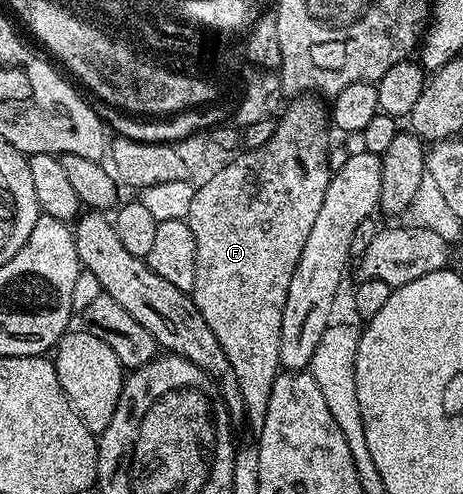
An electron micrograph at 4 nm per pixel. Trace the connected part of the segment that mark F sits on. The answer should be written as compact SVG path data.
M302 93L288 100L289 104L282 115L276 118L274 136L261 148L242 150L234 157L225 169L216 173L211 181L196 188L194 199L191 201L187 222L195 237L195 281L191 298L196 305L203 321L210 326L212 333L218 338L223 352L235 369L236 380L239 381L240 392L243 393L243 404L246 406L246 421L248 430L260 433L263 421L267 417L267 405L271 401L271 385L275 385L279 372L282 370L279 357L279 333L283 321L283 305L287 301L287 289L291 285L291 277L295 273L295 265L299 265L299 257L303 253L303 245L307 245L307 236L311 233L311 225L315 225L315 216L319 214L319 205L323 205L323 197L327 193L330 172L328 169L328 153L331 140L327 135L329 130L329 113L325 104Z

